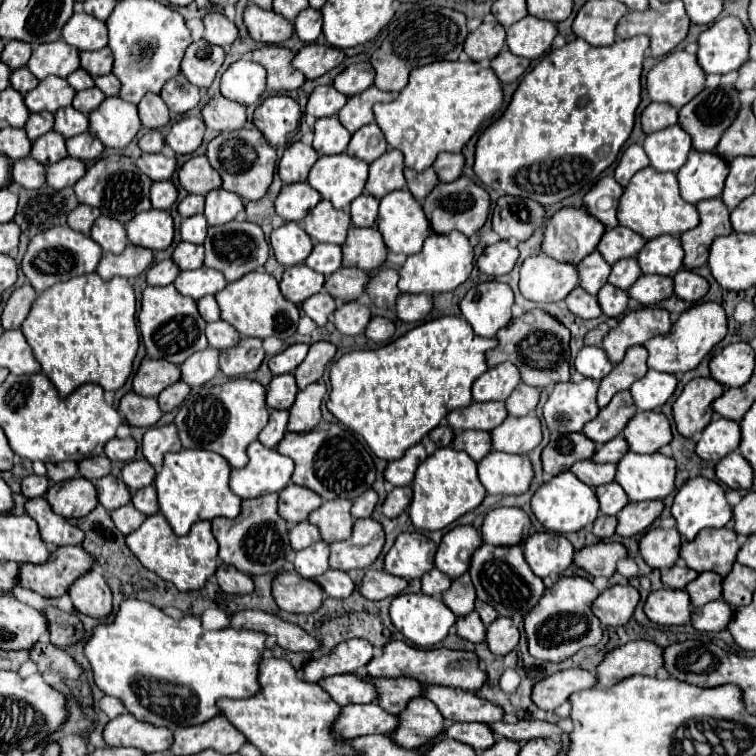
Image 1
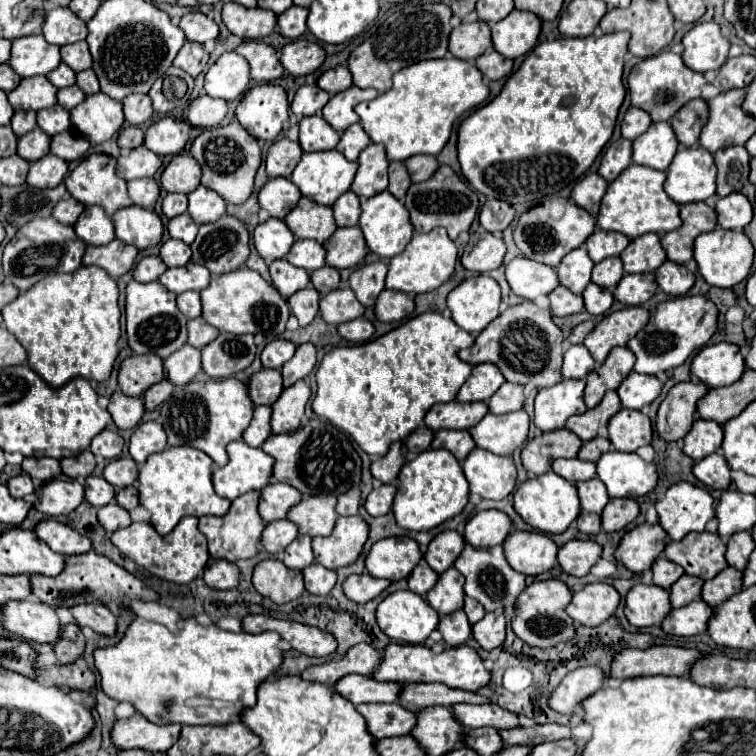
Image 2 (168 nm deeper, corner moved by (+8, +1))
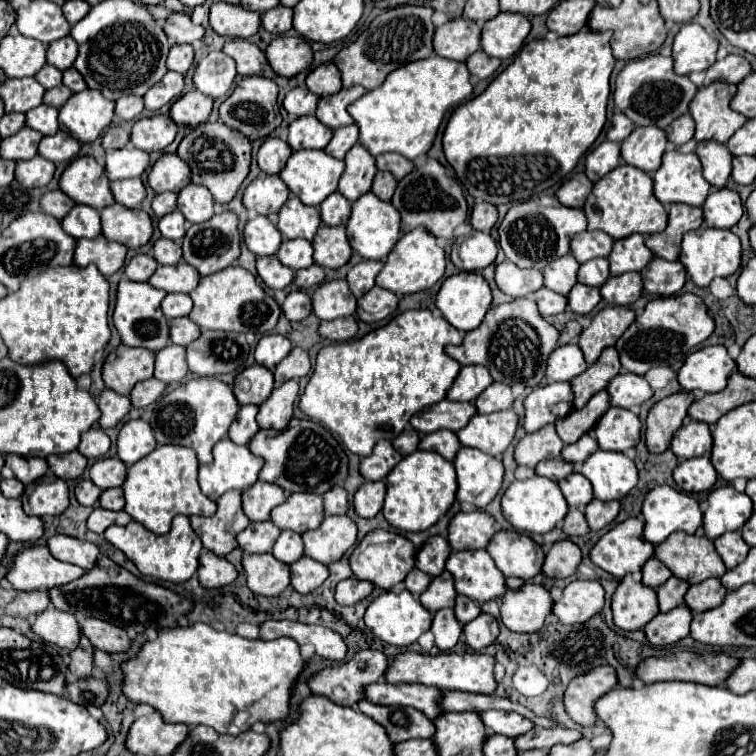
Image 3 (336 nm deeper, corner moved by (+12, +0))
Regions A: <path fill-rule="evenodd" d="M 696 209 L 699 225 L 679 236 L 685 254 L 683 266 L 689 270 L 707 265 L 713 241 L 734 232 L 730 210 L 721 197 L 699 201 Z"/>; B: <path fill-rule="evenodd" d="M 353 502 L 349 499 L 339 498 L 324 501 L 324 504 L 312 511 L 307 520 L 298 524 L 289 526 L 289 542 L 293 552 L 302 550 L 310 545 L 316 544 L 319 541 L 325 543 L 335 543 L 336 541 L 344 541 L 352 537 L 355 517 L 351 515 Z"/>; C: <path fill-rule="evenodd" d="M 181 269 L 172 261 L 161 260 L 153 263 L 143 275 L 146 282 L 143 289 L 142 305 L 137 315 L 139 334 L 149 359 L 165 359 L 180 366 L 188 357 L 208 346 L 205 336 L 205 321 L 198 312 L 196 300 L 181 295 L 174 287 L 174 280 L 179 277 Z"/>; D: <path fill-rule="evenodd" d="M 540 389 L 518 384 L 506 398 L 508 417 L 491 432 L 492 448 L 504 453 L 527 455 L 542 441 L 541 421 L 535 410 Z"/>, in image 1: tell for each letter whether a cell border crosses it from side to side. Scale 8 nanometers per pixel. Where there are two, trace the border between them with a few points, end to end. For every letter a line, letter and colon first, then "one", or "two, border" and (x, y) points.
A: one
B: two, border (306, 520), (309, 520), (319, 528), (320, 536), (323, 539)
C: two, border (172, 284), (163, 286), (145, 285)
D: two, border (509, 414), (514, 416), (534, 414)

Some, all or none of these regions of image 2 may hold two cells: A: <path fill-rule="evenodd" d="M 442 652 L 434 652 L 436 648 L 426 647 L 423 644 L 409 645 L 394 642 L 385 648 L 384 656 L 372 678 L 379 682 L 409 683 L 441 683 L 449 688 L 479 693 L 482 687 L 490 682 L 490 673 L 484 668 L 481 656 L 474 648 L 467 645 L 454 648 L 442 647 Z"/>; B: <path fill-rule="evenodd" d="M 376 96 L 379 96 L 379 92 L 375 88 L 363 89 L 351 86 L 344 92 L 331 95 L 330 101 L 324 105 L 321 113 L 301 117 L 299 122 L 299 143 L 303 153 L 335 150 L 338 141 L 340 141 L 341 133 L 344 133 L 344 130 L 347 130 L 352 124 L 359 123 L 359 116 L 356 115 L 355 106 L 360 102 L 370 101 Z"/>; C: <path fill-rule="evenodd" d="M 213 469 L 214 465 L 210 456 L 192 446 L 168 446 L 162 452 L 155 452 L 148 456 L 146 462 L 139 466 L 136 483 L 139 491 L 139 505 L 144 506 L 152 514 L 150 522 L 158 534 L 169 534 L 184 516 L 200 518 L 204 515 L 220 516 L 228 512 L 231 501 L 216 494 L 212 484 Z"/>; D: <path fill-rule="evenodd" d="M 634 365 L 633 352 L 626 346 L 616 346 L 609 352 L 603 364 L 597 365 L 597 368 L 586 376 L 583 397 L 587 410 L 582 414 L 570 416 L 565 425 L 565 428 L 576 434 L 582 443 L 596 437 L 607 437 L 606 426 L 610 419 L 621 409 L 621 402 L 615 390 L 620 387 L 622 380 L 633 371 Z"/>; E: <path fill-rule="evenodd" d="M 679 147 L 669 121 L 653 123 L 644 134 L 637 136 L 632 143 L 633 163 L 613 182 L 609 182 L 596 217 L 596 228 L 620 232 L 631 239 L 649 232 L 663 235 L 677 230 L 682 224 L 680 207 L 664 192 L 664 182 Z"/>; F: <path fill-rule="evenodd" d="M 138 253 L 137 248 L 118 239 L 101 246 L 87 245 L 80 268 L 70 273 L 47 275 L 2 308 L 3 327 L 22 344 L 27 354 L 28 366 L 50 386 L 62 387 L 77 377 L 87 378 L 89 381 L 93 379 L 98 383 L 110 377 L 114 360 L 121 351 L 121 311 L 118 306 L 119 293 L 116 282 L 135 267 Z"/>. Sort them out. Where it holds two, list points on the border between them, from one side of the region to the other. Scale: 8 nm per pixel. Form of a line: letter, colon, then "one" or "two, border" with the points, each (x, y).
A: one
B: two, border (321, 113), (320, 115), (323, 119), (340, 133)
C: one
D: two, border (614, 390), (610, 389), (596, 405), (587, 409)
E: two, border (633, 163), (660, 169), (665, 173)
F: two, border (83, 265), (98, 265), (116, 279)

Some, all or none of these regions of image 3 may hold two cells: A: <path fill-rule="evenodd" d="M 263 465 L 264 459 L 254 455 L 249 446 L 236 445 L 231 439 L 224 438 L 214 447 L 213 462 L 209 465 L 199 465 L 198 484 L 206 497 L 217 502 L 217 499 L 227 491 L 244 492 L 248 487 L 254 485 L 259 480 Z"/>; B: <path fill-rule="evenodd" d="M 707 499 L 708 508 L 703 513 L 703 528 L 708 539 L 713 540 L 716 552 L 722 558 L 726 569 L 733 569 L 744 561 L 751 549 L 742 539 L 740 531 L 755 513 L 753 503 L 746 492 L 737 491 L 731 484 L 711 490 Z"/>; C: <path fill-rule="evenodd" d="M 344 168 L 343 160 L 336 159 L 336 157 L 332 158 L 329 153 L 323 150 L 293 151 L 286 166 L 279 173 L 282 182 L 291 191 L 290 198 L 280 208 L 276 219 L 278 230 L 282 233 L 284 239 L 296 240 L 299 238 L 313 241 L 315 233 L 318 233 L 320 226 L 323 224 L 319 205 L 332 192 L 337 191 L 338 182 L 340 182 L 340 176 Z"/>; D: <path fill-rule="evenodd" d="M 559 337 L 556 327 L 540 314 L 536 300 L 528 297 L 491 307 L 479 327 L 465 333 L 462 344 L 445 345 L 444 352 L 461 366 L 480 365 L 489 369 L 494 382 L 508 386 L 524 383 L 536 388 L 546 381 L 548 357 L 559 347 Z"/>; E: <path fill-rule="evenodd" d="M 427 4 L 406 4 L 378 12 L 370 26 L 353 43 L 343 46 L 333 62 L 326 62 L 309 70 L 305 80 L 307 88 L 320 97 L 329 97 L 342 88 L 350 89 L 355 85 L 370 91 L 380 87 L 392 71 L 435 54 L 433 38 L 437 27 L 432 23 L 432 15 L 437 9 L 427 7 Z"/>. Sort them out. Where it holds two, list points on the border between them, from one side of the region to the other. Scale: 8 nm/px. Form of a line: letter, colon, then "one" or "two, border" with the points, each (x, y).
A: one
B: two, border (739, 531), (731, 530), (724, 532), (712, 539)
C: two, border (291, 194), (305, 204), (318, 206)
D: one
E: two, border (333, 62), (339, 70), (343, 87)

